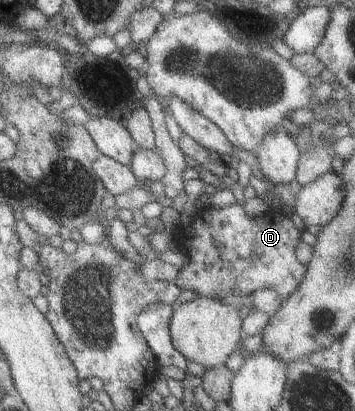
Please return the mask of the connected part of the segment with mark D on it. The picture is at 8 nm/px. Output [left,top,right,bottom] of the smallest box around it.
[170,203,305,301]

